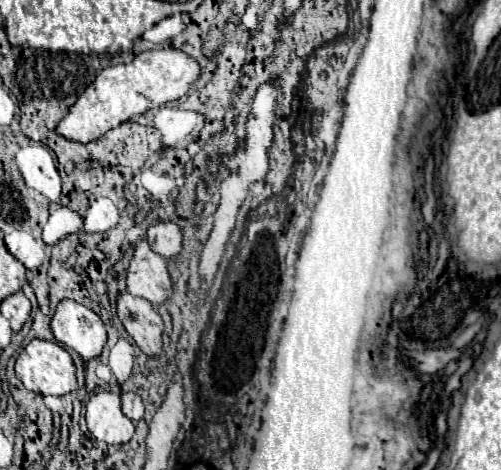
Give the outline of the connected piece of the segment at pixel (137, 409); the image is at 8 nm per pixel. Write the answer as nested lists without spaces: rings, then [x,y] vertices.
[[[123,393],[121,395],[121,409],[123,409],[123,415],[135,423],[143,417],[143,411],[145,411],[141,397],[135,393]]]

